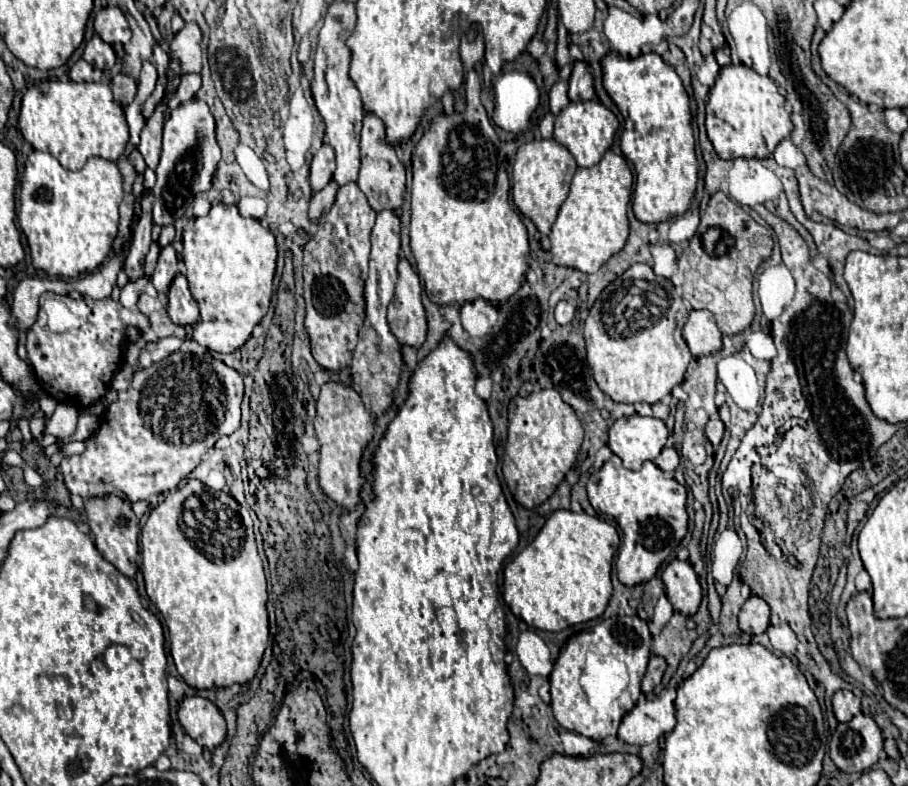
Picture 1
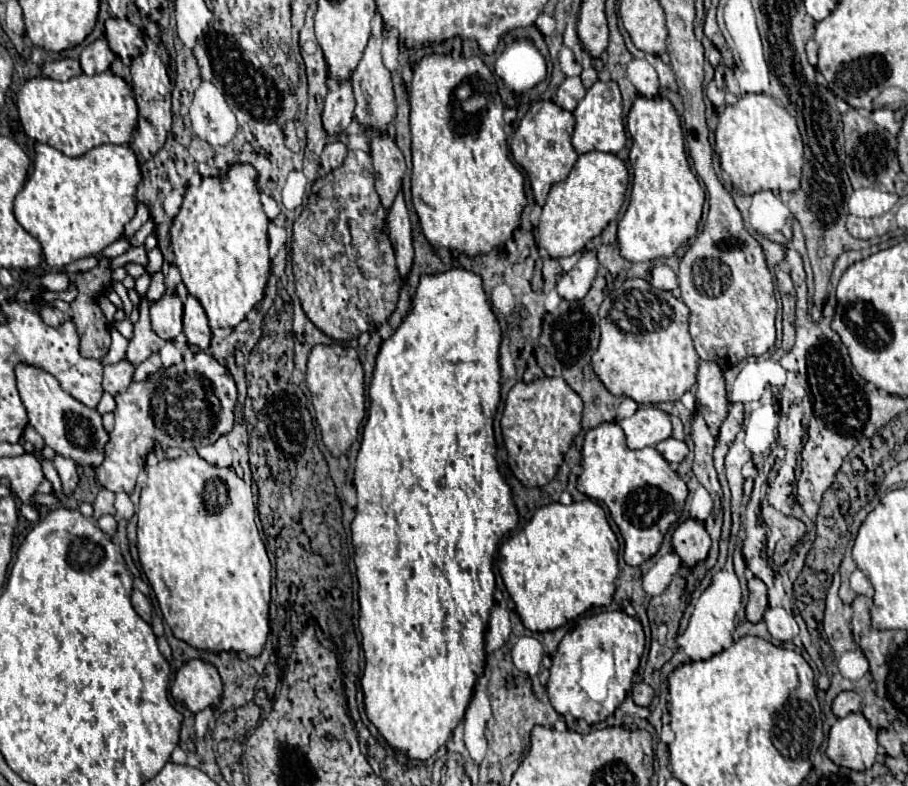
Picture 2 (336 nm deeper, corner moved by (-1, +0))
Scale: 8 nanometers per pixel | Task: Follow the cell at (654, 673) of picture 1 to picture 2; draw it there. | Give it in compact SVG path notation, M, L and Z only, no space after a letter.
M638 682L638 684L634 684L632 700L634 700L638 706L650 706L652 698L654 698L654 690L652 690L646 682Z

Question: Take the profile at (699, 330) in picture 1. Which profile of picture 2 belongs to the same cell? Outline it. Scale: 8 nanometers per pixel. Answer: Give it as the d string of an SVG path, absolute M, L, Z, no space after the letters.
M700 362L696 378L698 378L696 398L702 406L702 416L710 428L710 432L714 432L714 436L716 436L720 424L728 416L728 406L730 406L728 396L726 396L722 368L718 368L718 364Z

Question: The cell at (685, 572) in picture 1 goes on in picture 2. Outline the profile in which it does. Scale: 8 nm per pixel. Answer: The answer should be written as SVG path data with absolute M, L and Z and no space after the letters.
M688 518L676 526L672 534L672 546L682 558L682 564L694 568L698 562L702 562L708 556L710 534L700 520Z

